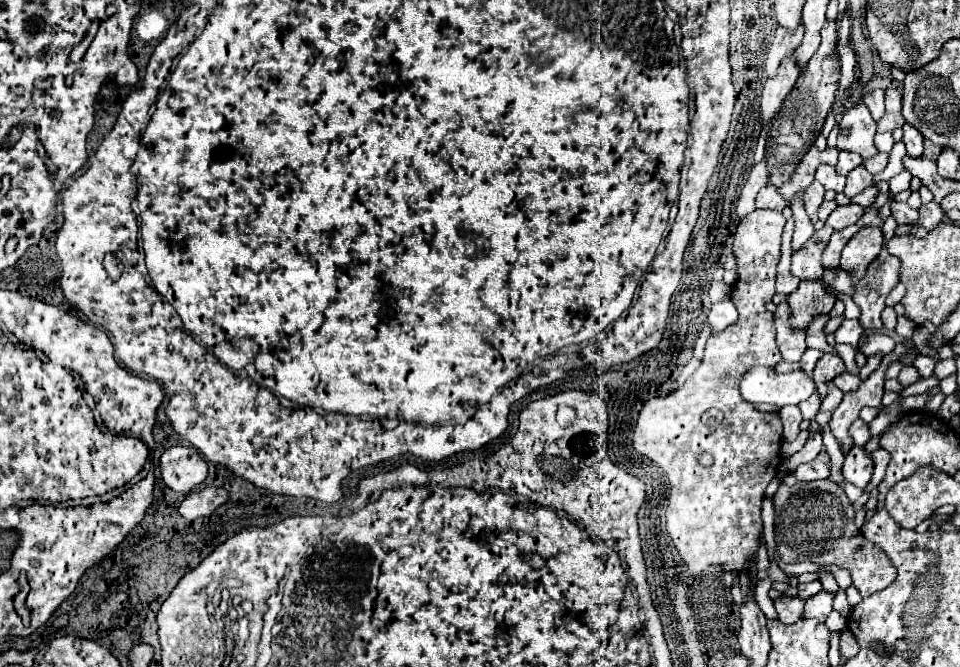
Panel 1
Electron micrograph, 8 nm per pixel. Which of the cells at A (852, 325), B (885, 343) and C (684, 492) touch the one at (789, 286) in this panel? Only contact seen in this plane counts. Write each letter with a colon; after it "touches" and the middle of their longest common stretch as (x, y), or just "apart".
A: apart
B: apart
C: touches (780, 255)

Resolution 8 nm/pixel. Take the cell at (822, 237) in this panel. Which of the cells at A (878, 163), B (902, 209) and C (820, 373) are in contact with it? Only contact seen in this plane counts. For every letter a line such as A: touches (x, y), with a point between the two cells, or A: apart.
A: apart
B: apart
C: apart

